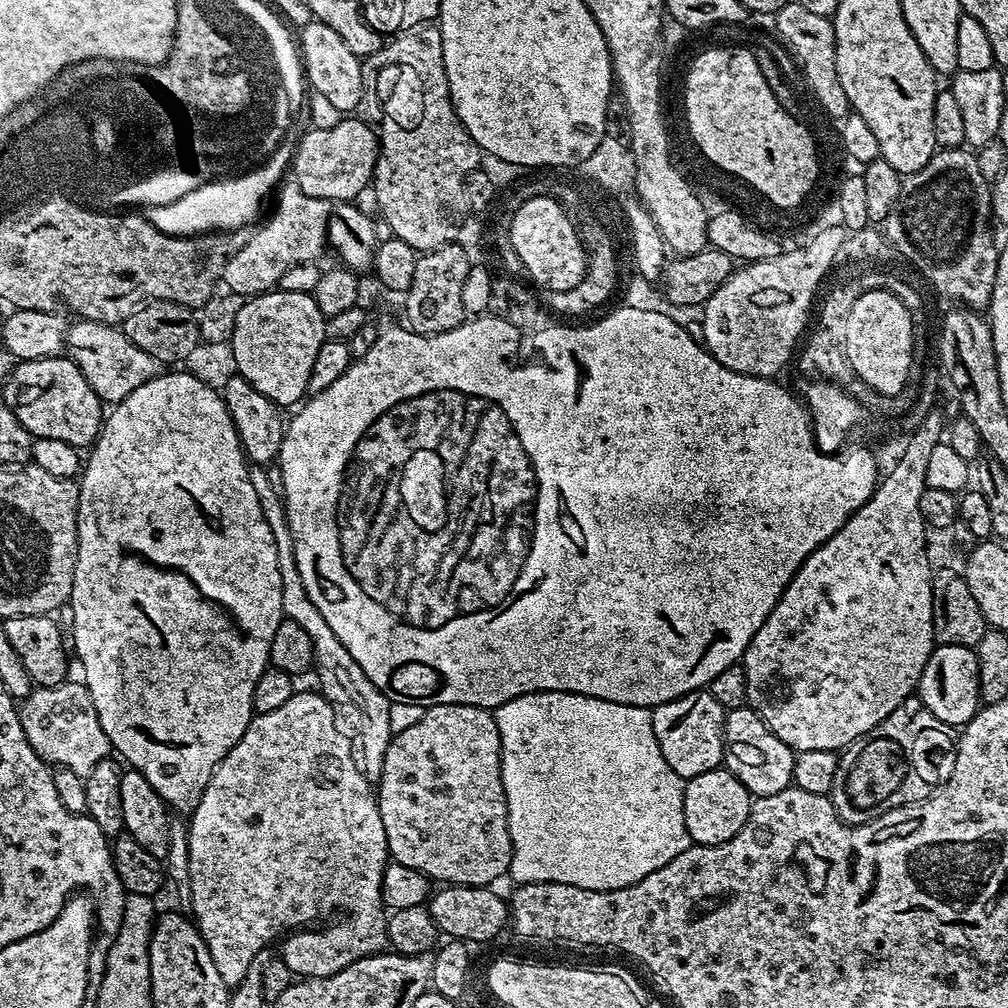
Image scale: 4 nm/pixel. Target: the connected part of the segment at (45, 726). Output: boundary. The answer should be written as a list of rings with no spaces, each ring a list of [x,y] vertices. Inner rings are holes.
[[[65,679],[63,684],[49,688],[33,687],[29,696],[19,701],[20,725],[26,734],[26,742],[40,755],[40,759],[49,766],[72,770],[81,777],[102,760],[109,759],[110,745],[106,738],[106,730],[102,730],[102,722],[98,722],[98,710],[94,710],[94,702],[88,693],[88,687],[83,682]]]

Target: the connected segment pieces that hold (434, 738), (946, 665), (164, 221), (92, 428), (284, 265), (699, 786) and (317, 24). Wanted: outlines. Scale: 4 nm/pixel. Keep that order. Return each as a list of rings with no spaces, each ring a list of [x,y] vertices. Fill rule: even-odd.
[[[469,704],[427,705],[421,711],[418,722],[414,722],[414,726],[406,726],[406,730],[393,735],[390,746],[386,750],[386,758],[382,762],[382,774],[378,781],[378,803],[382,814],[382,826],[386,830],[388,854],[395,863],[410,866],[410,870],[418,870],[426,874],[429,880],[444,886],[457,884],[492,886],[495,885],[495,880],[505,879],[508,876],[508,867],[512,861],[512,839],[508,829],[508,799],[502,786],[500,735],[495,715],[489,709]]]
[[[936,644],[920,675],[918,695],[926,710],[930,710],[930,714],[934,714],[934,718],[938,718],[944,724],[968,724],[982,704],[978,682],[978,658],[975,651],[966,646]]]
[[[284,138],[271,149],[270,157],[261,168],[248,172],[245,176],[233,175],[231,178],[212,180],[196,190],[190,191],[170,205],[150,205],[143,209],[142,215],[150,225],[165,236],[191,237],[217,230],[244,230],[247,224],[260,212],[268,192],[275,193],[278,185],[285,179],[284,171],[289,171],[296,154],[296,144]],[[281,179],[281,180],[280,180]],[[280,180],[280,181],[279,181]],[[277,183],[277,184],[276,184]]]
[[[67,355],[47,356],[37,360],[22,360],[3,381],[3,407],[14,410],[18,422],[28,433],[42,438],[58,438],[81,450],[96,443],[106,419],[105,405],[94,394],[90,382]]]
[[[295,182],[285,183],[276,198],[272,217],[256,233],[252,232],[247,237],[244,248],[226,264],[223,287],[228,287],[239,298],[251,298],[273,291],[291,264],[304,264],[322,255],[328,244],[329,201],[307,196]]]
[[[721,766],[706,774],[698,774],[684,785],[684,801],[682,814],[686,818],[686,830],[692,844],[721,844],[742,826],[746,826],[746,818],[752,809],[754,797],[733,772]]]
[[[317,20],[308,23],[298,34],[298,48],[302,66],[310,88],[325,95],[343,114],[350,114],[356,109],[364,96],[364,76],[361,59],[353,54],[330,26]]]

